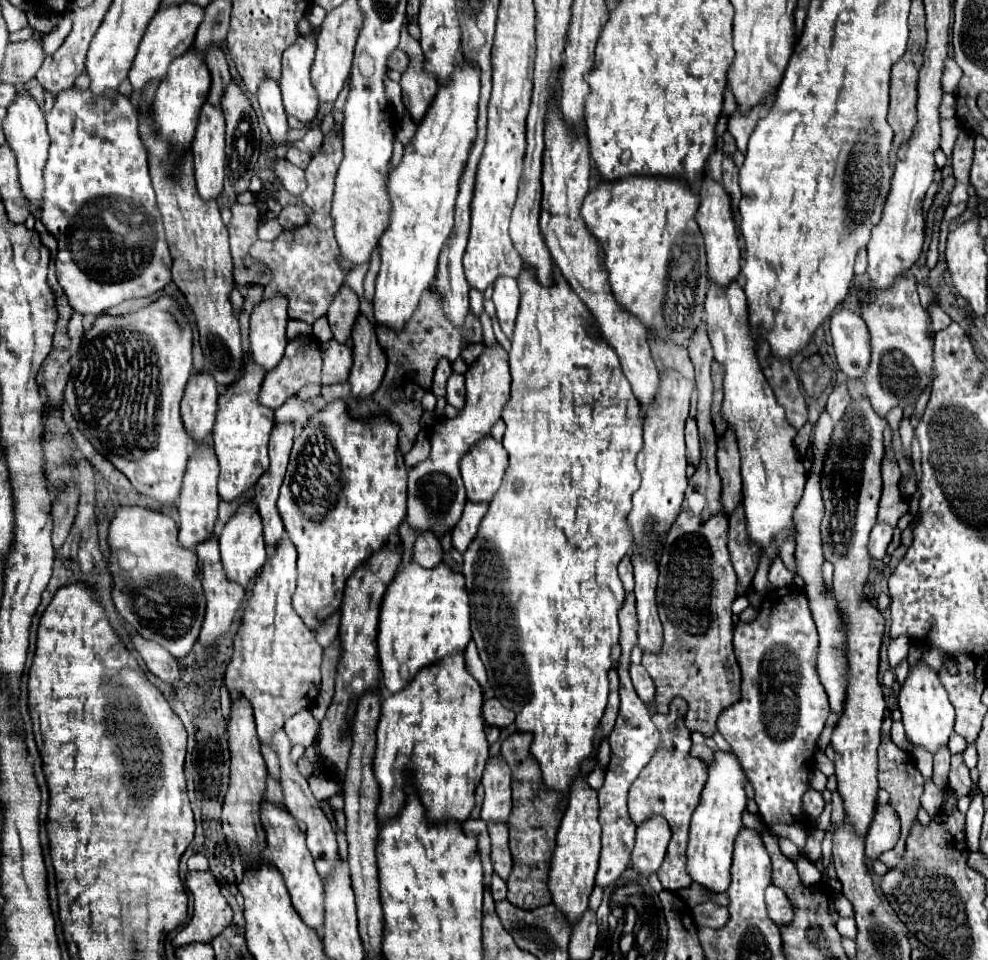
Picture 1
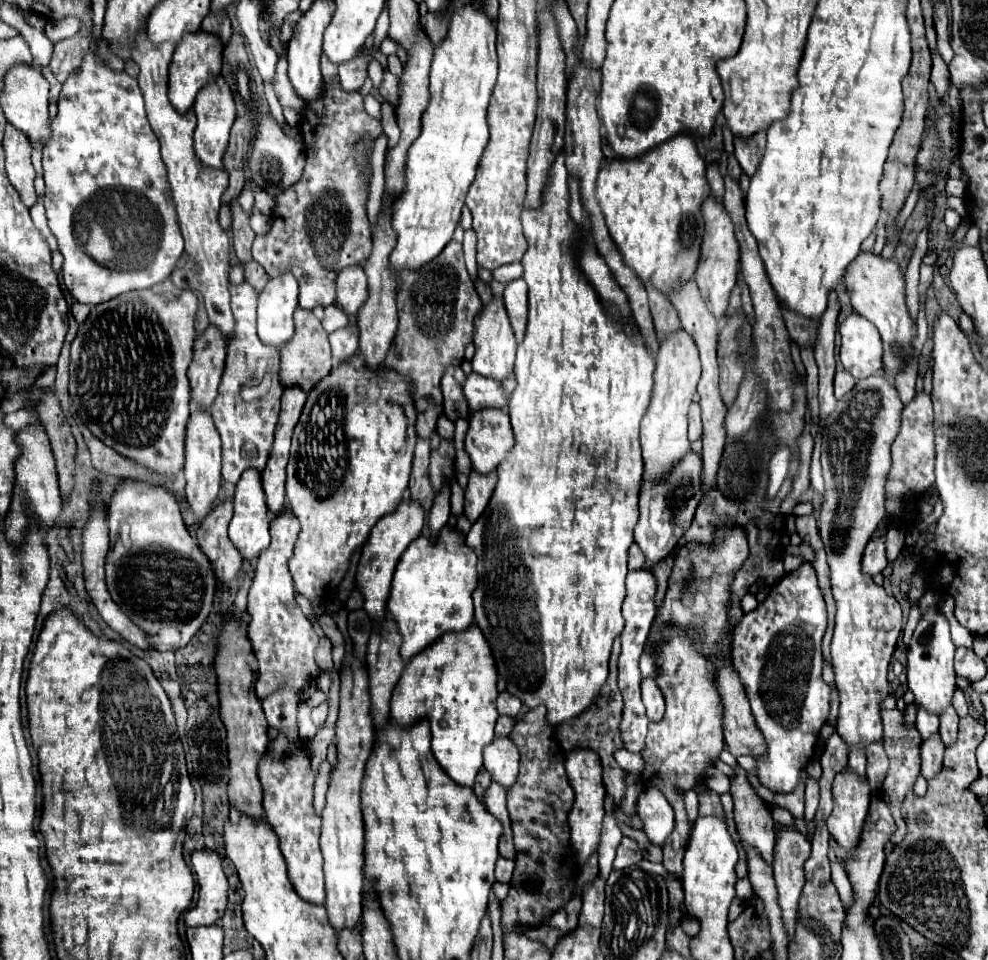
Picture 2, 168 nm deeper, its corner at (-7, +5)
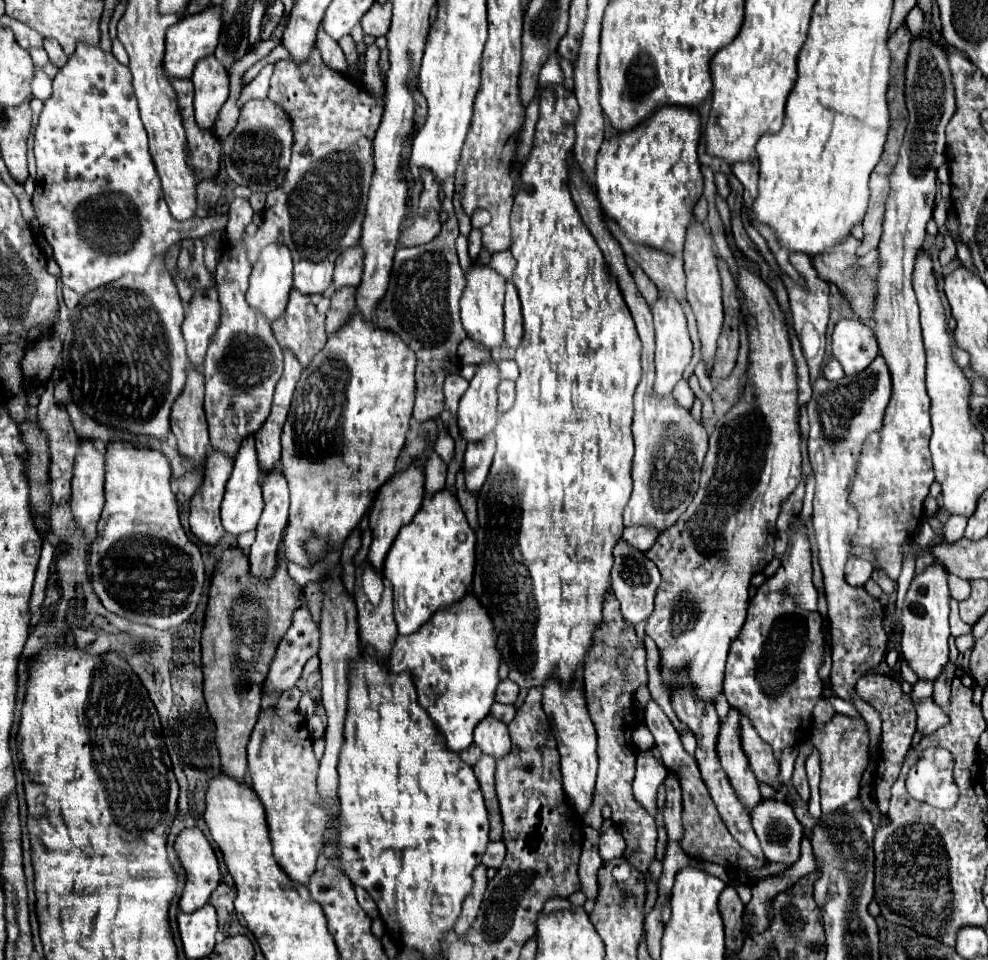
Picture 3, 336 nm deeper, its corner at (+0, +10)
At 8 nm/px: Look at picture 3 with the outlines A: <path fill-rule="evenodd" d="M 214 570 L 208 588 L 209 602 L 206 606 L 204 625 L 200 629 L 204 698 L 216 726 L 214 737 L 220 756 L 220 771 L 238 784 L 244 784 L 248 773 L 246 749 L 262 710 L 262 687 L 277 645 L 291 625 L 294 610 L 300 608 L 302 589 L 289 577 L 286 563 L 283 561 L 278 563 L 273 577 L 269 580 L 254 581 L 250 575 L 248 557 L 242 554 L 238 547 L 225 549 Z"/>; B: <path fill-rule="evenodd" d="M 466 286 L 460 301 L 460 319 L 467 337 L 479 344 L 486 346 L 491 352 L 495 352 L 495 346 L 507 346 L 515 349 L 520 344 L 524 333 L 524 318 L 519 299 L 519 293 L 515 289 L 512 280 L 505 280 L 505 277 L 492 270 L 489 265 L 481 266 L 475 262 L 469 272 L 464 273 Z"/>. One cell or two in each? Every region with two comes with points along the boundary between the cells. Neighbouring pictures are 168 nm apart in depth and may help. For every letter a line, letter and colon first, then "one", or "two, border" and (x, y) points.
A: one
B: two, border (506, 281), (503, 294), (503, 338), (505, 345)

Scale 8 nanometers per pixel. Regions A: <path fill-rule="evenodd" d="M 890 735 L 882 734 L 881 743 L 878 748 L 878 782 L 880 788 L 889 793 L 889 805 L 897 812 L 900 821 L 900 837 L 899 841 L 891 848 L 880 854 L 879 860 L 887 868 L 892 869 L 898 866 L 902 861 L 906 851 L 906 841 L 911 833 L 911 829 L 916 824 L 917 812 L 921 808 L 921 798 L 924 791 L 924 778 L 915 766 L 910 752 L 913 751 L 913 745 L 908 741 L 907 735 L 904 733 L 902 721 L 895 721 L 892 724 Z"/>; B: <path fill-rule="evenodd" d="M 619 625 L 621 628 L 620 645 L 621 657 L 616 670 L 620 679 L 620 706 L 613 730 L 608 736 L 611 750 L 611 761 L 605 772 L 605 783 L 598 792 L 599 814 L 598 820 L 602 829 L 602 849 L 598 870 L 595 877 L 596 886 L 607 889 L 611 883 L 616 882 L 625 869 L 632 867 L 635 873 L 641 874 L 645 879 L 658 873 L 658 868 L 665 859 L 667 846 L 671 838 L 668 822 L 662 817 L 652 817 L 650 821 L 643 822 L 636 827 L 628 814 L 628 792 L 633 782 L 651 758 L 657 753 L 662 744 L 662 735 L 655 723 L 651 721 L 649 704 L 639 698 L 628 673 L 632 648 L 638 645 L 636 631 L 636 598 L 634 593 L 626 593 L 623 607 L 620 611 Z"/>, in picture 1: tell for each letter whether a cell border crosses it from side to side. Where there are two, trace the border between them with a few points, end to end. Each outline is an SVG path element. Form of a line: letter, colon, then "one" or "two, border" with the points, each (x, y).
A: two, border (890, 735), (890, 739), (899, 748), (909, 753)
B: two, border (636, 827), (630, 853), (630, 866)

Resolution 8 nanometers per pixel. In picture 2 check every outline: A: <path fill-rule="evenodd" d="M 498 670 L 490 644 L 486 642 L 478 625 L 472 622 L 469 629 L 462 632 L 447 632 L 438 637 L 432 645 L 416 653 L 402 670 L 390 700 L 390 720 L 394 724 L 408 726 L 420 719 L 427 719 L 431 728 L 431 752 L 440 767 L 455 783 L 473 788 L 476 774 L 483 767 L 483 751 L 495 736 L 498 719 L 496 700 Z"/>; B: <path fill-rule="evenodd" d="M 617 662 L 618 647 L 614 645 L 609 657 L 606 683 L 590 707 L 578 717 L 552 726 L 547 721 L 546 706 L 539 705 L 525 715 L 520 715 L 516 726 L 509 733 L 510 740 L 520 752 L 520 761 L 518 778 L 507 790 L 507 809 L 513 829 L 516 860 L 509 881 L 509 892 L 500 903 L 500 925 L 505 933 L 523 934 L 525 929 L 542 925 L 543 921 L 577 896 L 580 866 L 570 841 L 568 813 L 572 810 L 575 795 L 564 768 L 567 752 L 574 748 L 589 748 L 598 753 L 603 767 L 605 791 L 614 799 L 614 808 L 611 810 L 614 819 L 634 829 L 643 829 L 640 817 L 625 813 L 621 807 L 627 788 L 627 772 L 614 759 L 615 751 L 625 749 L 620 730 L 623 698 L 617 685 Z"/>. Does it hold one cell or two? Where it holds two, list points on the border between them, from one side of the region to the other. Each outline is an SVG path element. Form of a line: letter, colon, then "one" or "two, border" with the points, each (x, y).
A: one
B: two, border (555, 726), (554, 733), (557, 741), (567, 751)

